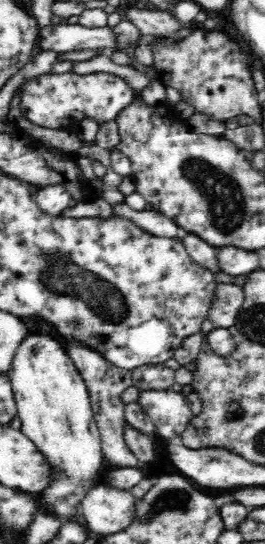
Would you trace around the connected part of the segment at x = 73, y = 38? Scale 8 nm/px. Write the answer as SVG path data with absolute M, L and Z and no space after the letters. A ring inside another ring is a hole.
M63 20L41 27L36 42L39 49L52 50L57 54L99 49L108 59L119 49L116 36L109 26L87 28L79 23L69 24Z

